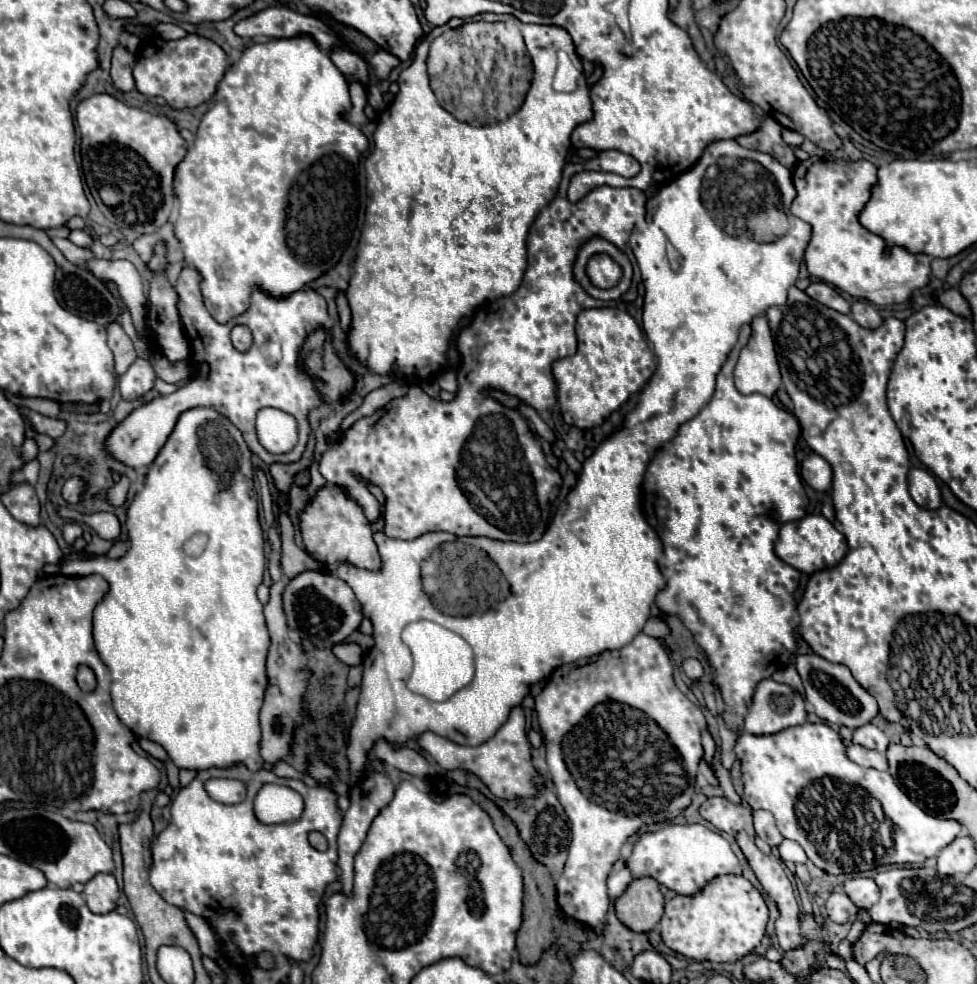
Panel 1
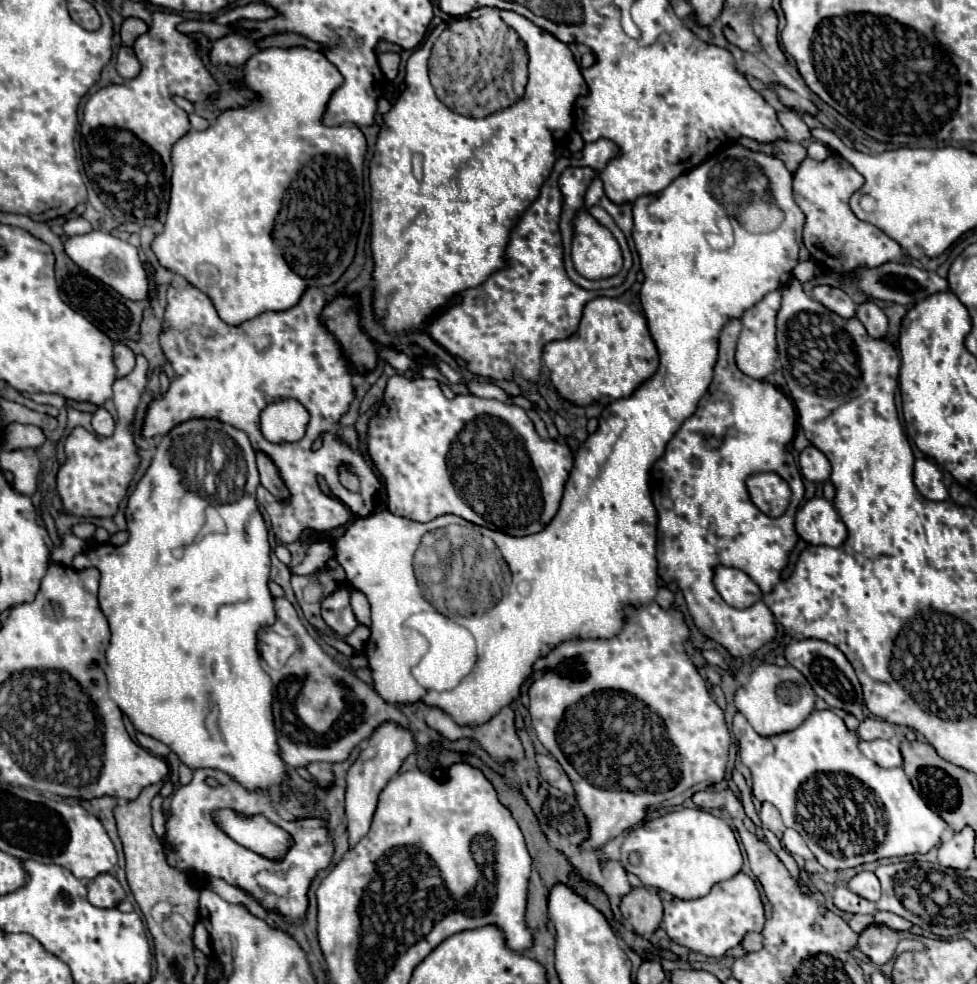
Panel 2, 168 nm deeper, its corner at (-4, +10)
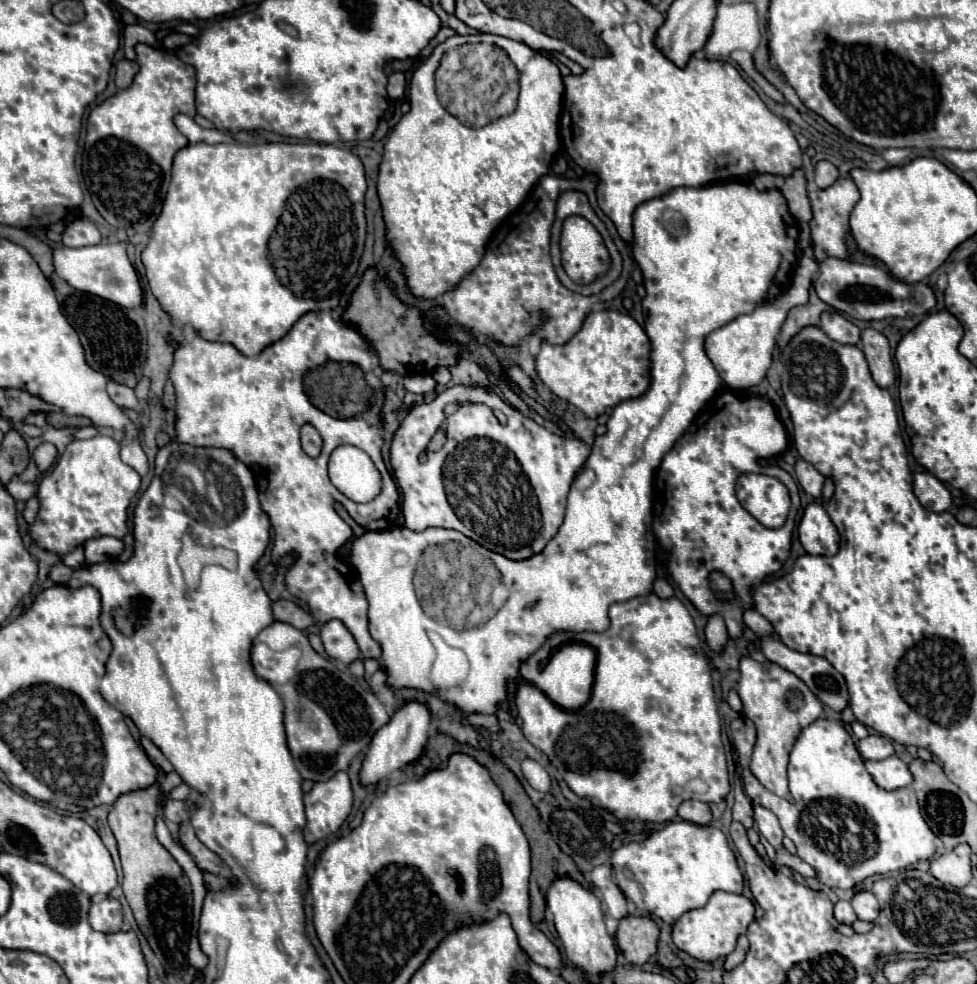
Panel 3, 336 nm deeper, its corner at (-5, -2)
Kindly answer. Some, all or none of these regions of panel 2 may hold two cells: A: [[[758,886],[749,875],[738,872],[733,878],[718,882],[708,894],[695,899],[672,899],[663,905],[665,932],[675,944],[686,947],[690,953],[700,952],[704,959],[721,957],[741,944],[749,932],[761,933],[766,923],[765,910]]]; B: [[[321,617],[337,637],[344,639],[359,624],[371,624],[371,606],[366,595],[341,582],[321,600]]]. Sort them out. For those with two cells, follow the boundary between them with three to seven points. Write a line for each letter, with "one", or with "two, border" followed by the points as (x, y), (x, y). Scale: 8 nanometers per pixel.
A: one
B: two, border (353, 589), (350, 594), (350, 604), (355, 618), (359, 622)

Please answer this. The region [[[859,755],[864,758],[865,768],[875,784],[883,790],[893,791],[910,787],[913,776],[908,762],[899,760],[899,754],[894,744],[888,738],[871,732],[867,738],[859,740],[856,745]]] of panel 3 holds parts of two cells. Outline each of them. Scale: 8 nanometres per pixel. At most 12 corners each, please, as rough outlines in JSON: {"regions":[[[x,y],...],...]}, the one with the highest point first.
{"regions":[[[871,732],[856,745],[866,760],[898,754],[888,738]],[[899,754],[864,761],[879,788],[910,787],[913,776]]]}

